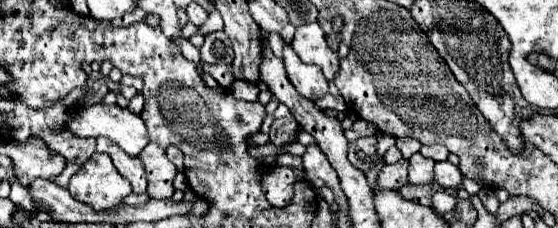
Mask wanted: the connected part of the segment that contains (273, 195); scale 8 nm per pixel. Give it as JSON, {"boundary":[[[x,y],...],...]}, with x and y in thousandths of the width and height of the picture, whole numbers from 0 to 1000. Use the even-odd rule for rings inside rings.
{"boundary":[[[493,728],[478,737],[468,763],[468,825],[475,842],[475,868],[496,904],[507,912],[522,886],[525,868],[525,807],[547,789],[547,754],[532,737],[514,737],[514,728]]]}

